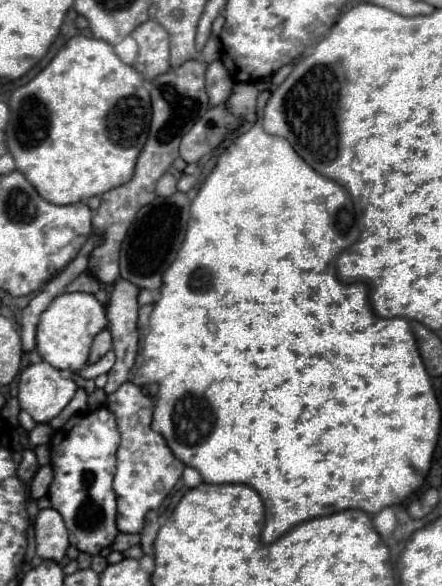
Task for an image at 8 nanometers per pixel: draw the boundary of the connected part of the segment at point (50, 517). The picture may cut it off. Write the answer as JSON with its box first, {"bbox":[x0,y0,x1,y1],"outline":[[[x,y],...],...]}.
{"bbox":[36,509,70,561],"outline":[[[40,509],[36,521],[36,561],[62,561],[70,547],[68,529],[56,509]]]}

